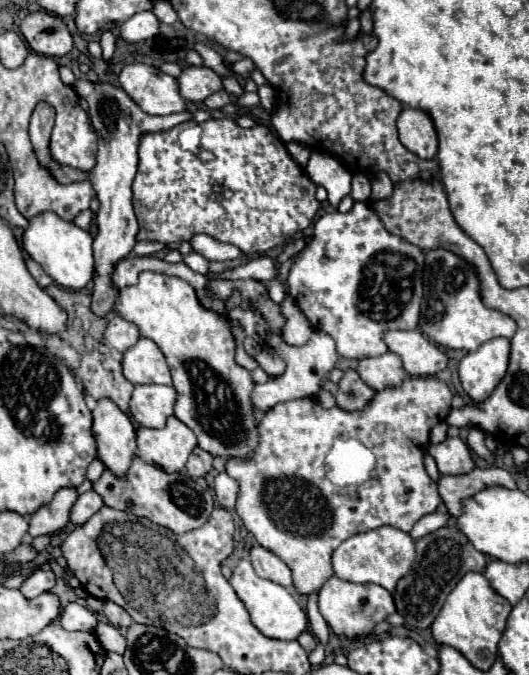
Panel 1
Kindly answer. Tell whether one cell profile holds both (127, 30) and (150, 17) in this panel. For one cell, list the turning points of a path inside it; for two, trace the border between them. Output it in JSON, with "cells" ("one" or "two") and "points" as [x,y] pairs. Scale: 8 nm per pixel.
{"cells":"one","points":[[134,22]]}

